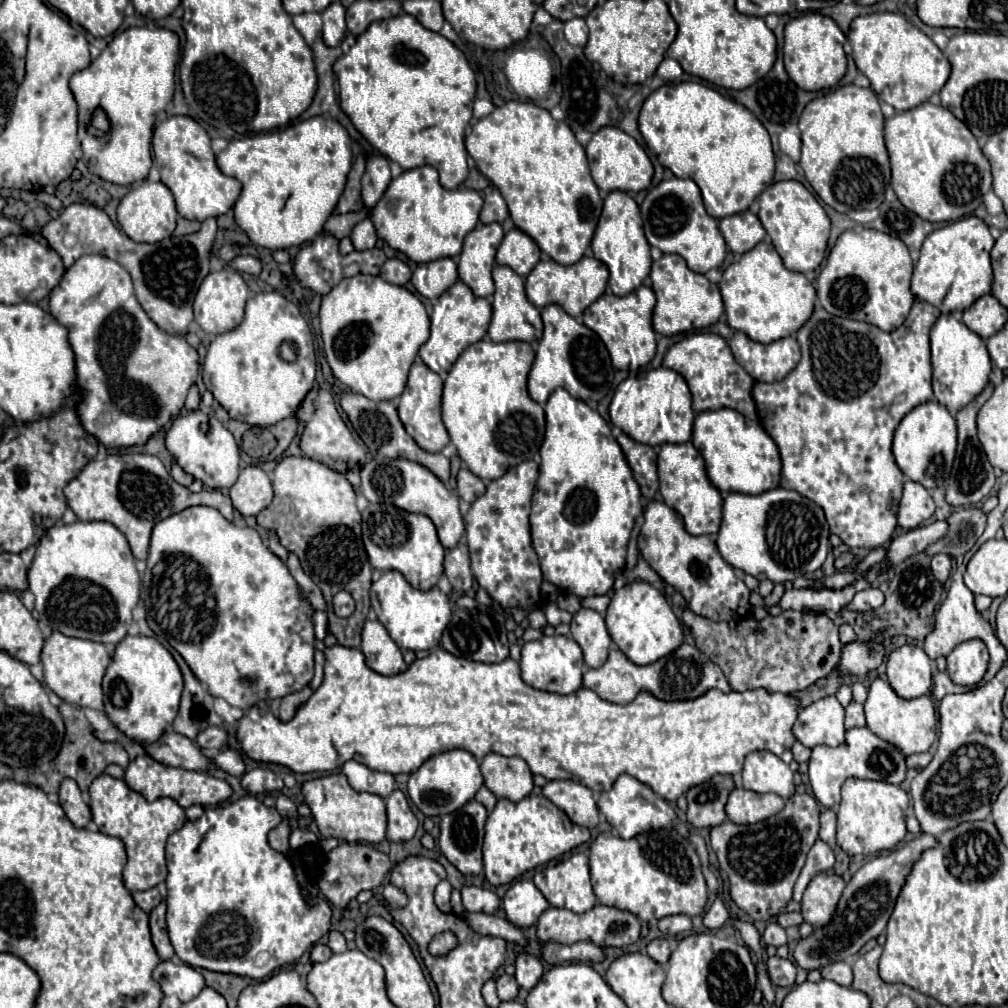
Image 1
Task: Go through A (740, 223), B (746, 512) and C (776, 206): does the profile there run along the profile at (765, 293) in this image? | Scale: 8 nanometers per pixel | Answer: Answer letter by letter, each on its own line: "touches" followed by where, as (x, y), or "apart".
A: touches (751, 248)
B: apart
C: touches (782, 261)

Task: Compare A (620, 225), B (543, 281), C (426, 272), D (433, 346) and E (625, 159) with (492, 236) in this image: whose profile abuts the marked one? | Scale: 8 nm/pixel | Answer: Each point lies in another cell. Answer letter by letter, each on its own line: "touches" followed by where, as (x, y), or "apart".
A: apart
B: apart
C: touches (456, 269)
D: touches (471, 289)
E: apart

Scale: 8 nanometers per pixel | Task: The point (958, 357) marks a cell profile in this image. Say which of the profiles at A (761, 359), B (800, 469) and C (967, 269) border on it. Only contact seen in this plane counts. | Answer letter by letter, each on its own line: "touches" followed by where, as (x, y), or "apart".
A: apart
B: touches (930, 356)
C: touches (948, 312)

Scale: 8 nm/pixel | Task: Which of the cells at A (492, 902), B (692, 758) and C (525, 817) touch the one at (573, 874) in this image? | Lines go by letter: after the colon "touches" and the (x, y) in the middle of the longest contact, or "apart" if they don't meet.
A: apart
B: apart
C: touches (545, 865)

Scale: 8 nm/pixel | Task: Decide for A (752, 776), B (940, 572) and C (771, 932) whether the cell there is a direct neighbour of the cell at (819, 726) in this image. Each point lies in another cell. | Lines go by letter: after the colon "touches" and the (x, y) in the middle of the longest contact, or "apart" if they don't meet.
A: apart
B: apart
C: apart

